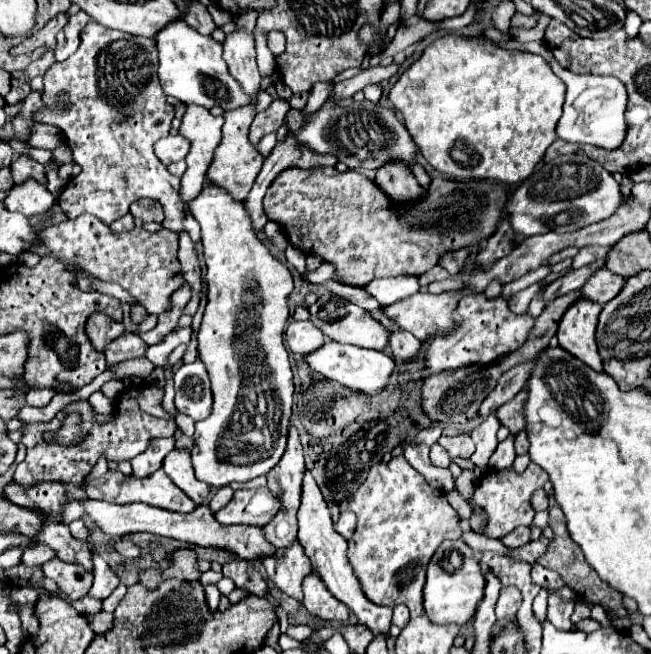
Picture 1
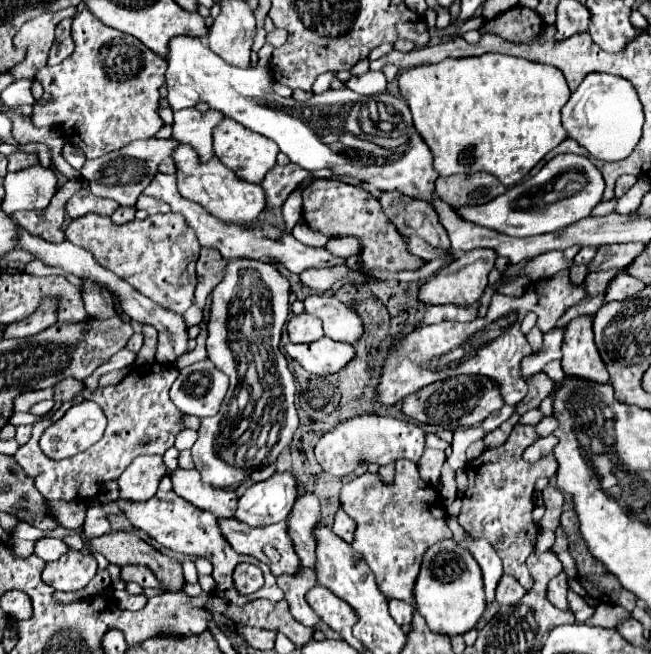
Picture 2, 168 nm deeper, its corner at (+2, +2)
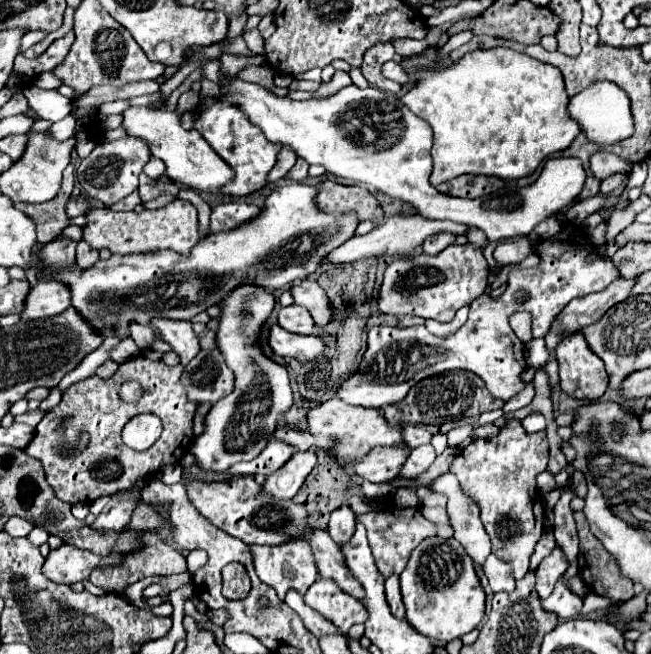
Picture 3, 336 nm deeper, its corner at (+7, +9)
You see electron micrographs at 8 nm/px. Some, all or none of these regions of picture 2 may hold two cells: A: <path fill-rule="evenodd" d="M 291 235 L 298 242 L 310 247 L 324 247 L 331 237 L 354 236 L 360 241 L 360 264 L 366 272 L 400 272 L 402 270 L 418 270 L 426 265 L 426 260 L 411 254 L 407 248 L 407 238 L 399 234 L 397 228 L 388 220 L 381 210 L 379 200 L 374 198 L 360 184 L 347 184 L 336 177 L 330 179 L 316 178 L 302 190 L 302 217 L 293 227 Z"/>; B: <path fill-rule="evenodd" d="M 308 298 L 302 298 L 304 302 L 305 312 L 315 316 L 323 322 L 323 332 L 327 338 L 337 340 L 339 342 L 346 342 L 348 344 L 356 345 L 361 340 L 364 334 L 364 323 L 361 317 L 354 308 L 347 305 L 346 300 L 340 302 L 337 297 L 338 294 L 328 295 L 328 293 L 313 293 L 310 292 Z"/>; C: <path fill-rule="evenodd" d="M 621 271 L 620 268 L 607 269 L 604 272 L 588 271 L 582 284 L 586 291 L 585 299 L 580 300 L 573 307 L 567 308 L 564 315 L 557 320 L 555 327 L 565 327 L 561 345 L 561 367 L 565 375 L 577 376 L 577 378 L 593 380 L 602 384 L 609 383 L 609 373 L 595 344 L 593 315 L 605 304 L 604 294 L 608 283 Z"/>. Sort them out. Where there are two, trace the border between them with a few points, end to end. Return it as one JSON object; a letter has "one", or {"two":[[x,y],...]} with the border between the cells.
{"A":{"two":[[301,219],[312,229],[330,237]]},"B":"one","C":{"two":[[592,315],[577,315],[564,326]]}}

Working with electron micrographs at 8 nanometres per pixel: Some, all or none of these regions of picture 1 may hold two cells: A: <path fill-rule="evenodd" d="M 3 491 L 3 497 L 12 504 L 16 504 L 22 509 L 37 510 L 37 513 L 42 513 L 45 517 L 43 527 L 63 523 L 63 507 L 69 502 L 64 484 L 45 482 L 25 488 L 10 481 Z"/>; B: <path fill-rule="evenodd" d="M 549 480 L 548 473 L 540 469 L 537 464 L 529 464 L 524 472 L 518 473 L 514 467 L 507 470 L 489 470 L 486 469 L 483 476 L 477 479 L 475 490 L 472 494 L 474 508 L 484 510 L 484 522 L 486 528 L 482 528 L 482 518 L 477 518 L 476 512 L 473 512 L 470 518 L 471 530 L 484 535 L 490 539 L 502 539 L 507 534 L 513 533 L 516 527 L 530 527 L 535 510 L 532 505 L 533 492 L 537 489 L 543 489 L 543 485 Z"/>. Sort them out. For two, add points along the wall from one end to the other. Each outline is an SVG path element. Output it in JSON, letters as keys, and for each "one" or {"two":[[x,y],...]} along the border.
{"A":"one","B":"one"}

